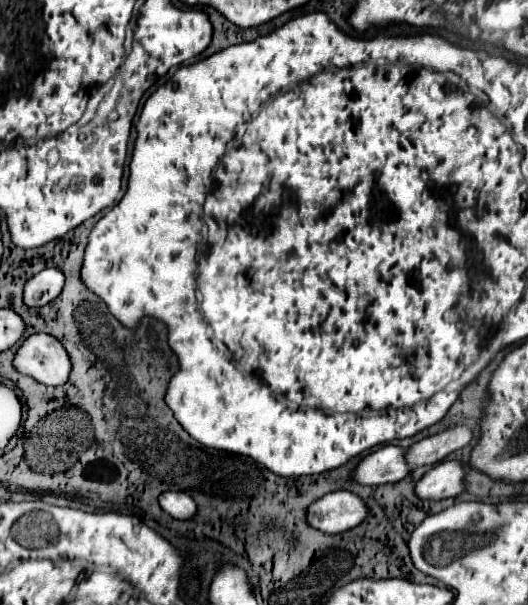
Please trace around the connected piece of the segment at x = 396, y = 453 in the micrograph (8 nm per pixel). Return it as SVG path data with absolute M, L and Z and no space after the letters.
M385 445L367 455L355 469L355 481L361 485L397 483L411 473L407 463L407 449L397 445Z

